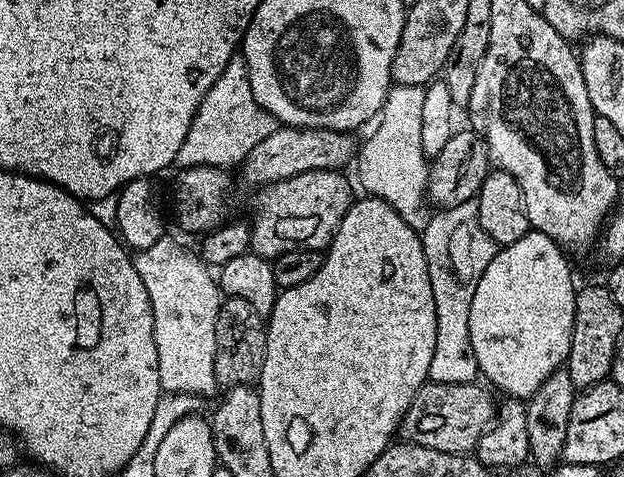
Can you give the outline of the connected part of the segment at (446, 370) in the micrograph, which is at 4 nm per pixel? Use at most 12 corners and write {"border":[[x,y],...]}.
{"border":[[391,87],[354,168],[421,232],[436,352],[429,381],[479,377],[468,331],[498,245],[477,201],[426,196],[424,91]]}

